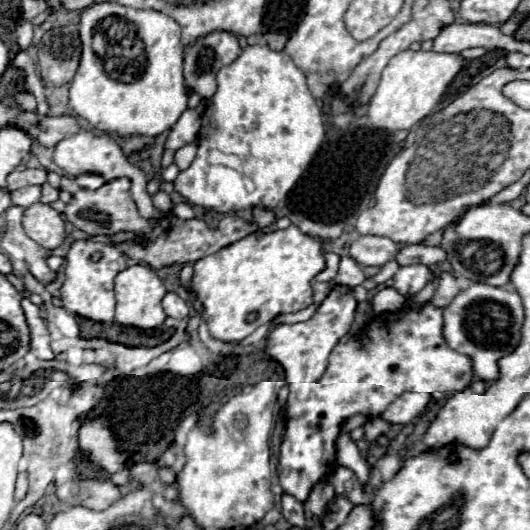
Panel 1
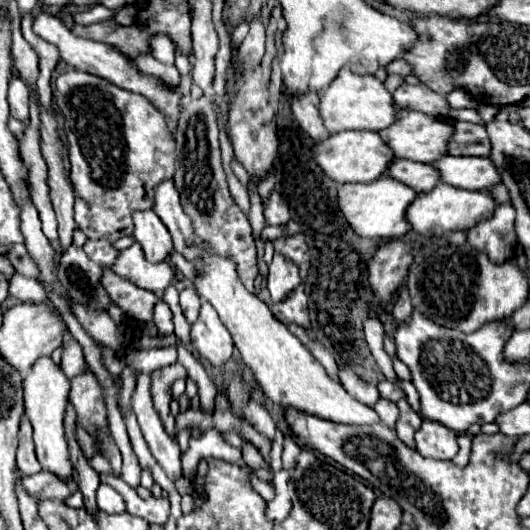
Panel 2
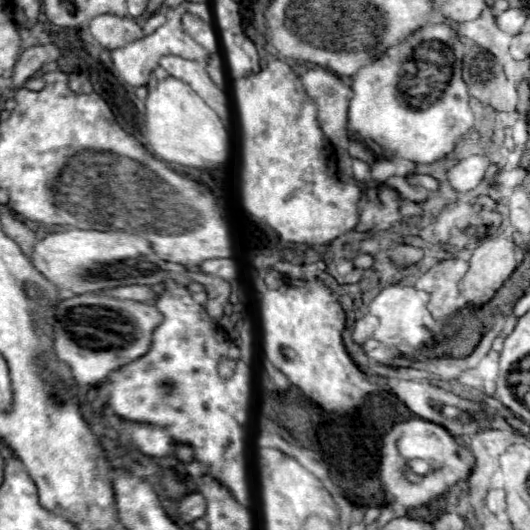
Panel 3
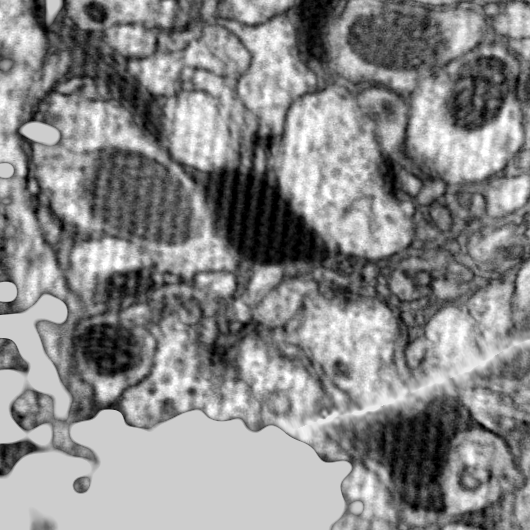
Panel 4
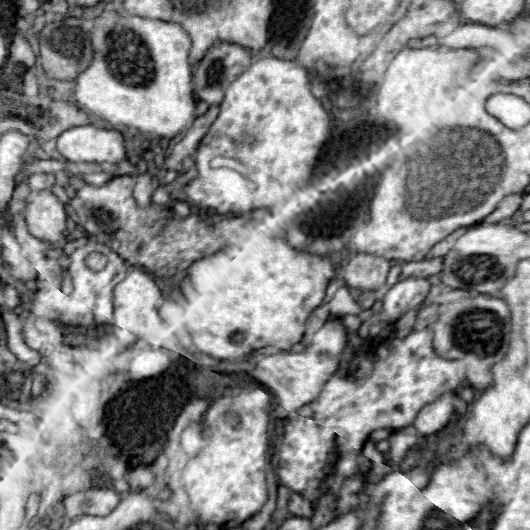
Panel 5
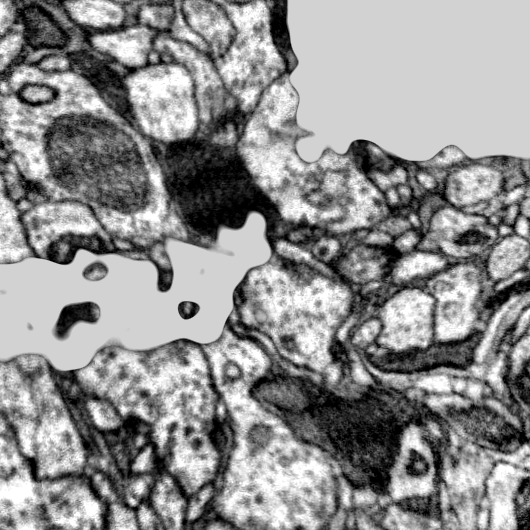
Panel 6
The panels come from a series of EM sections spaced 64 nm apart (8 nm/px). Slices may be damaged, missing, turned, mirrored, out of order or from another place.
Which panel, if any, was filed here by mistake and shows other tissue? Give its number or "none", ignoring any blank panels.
2

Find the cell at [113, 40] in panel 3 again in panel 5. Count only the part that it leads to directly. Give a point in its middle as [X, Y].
[492, 8]

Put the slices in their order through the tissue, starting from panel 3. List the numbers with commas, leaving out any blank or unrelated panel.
3, 4, 6, 1, 5

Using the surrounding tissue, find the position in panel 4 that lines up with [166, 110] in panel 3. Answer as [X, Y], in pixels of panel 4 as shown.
[193, 120]

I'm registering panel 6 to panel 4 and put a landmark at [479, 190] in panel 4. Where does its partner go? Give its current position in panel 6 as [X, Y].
[451, 176]

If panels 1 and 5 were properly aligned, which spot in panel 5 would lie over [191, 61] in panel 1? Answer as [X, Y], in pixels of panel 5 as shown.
[198, 74]

